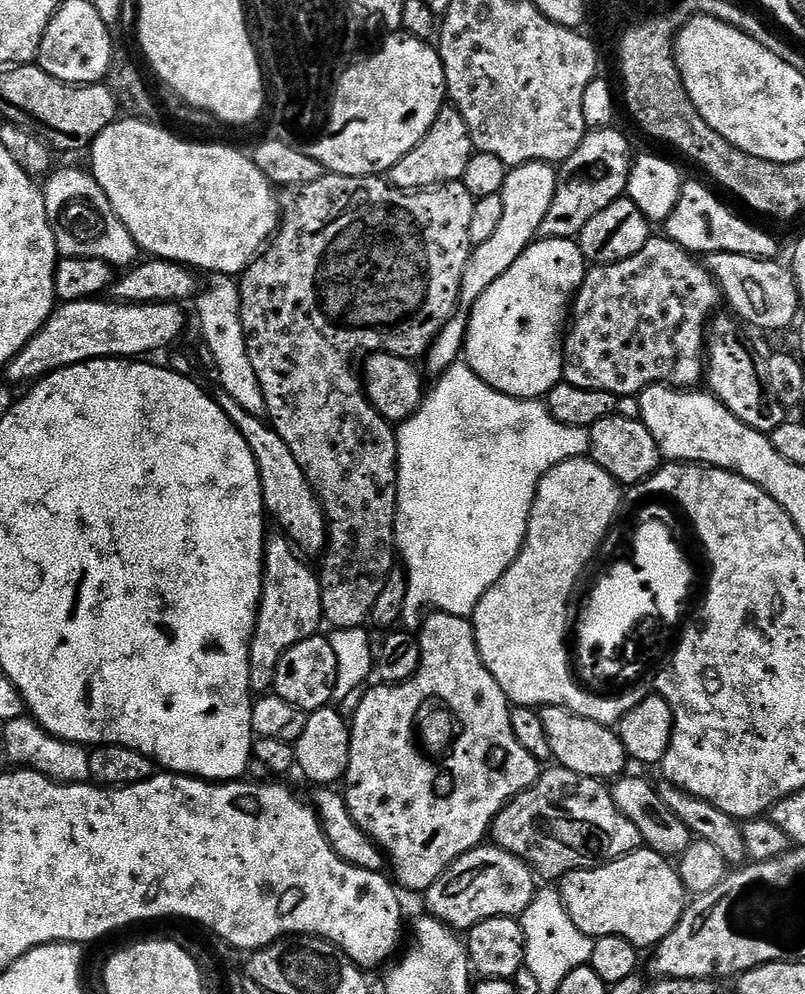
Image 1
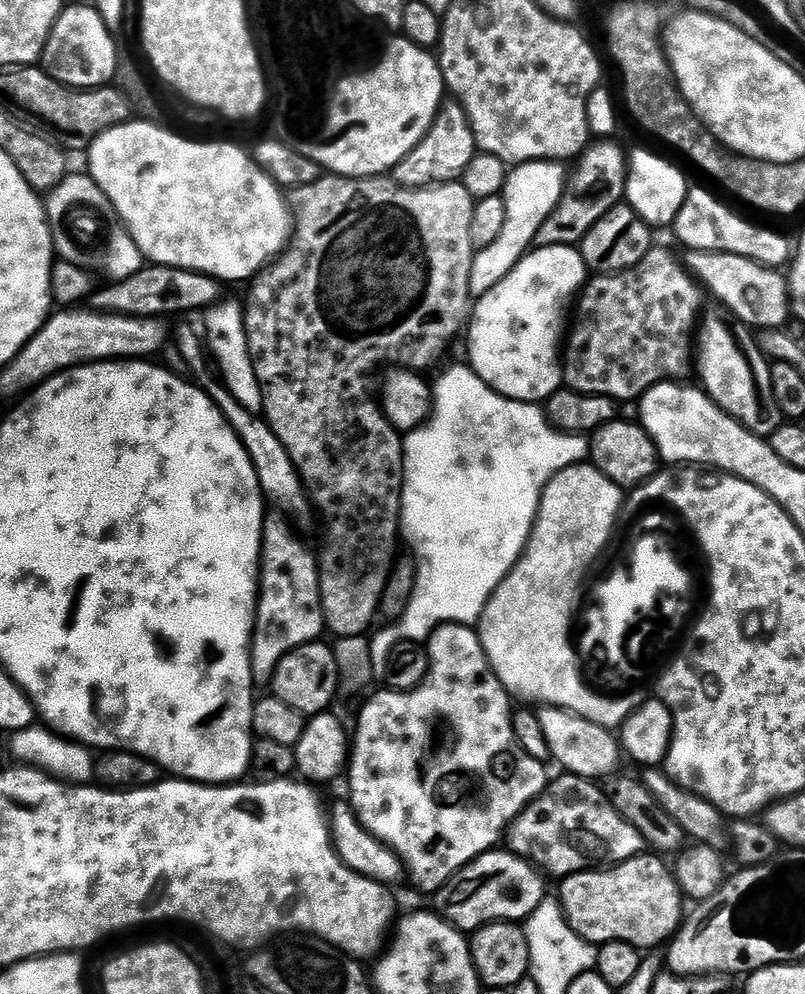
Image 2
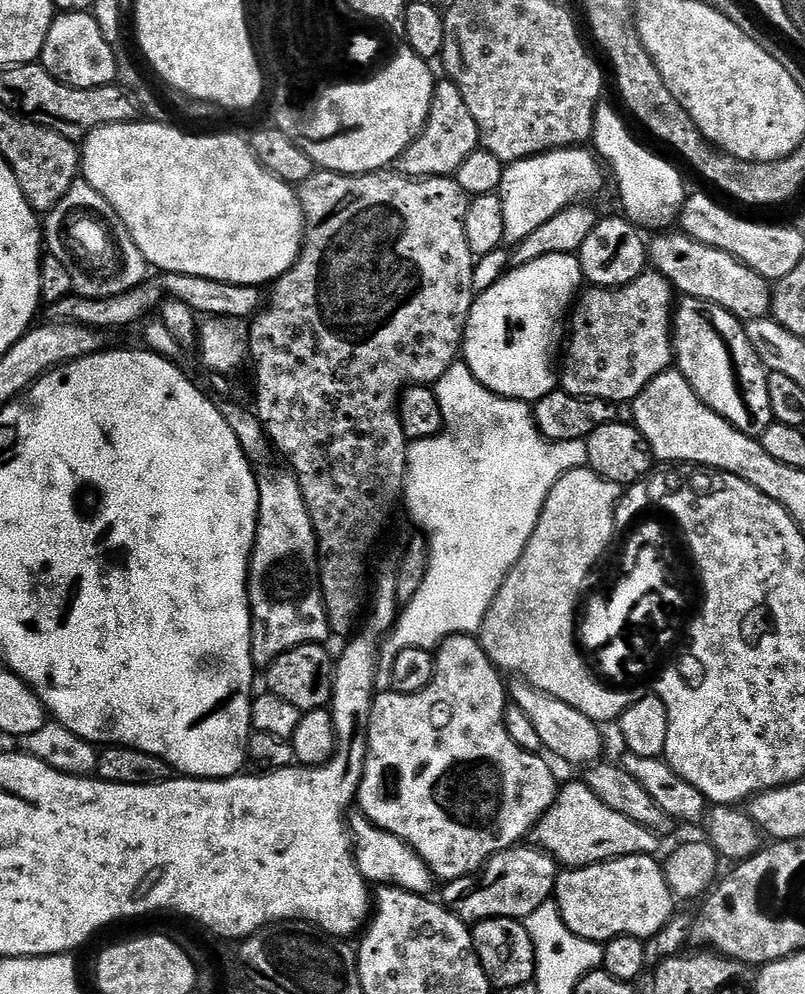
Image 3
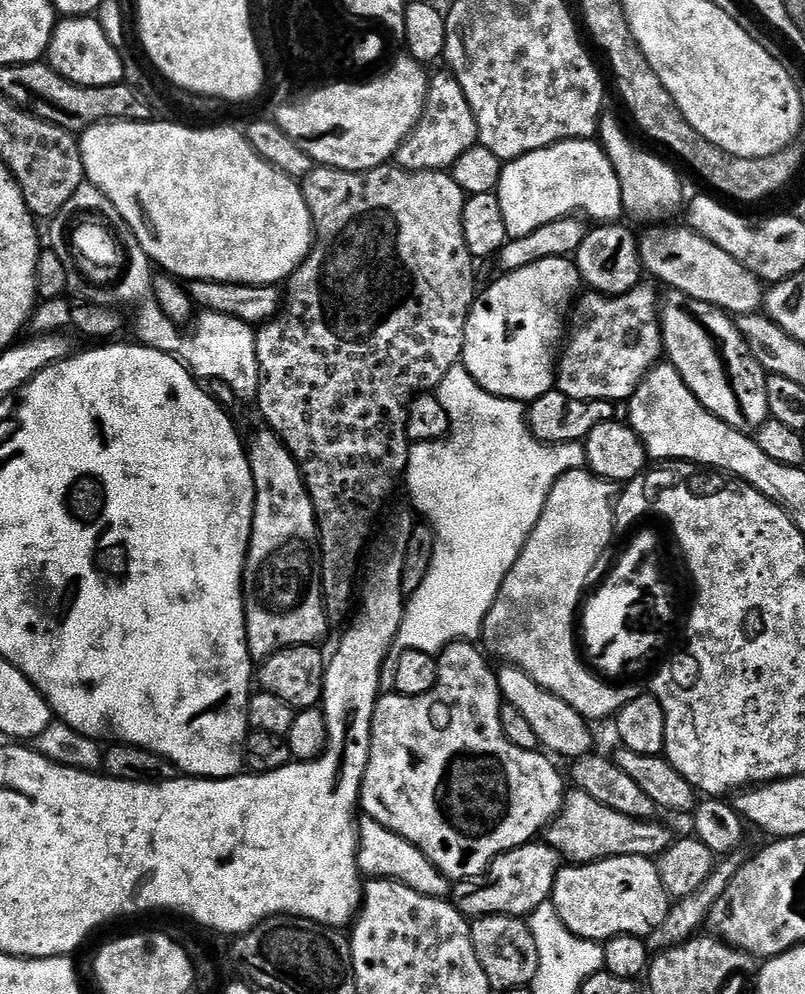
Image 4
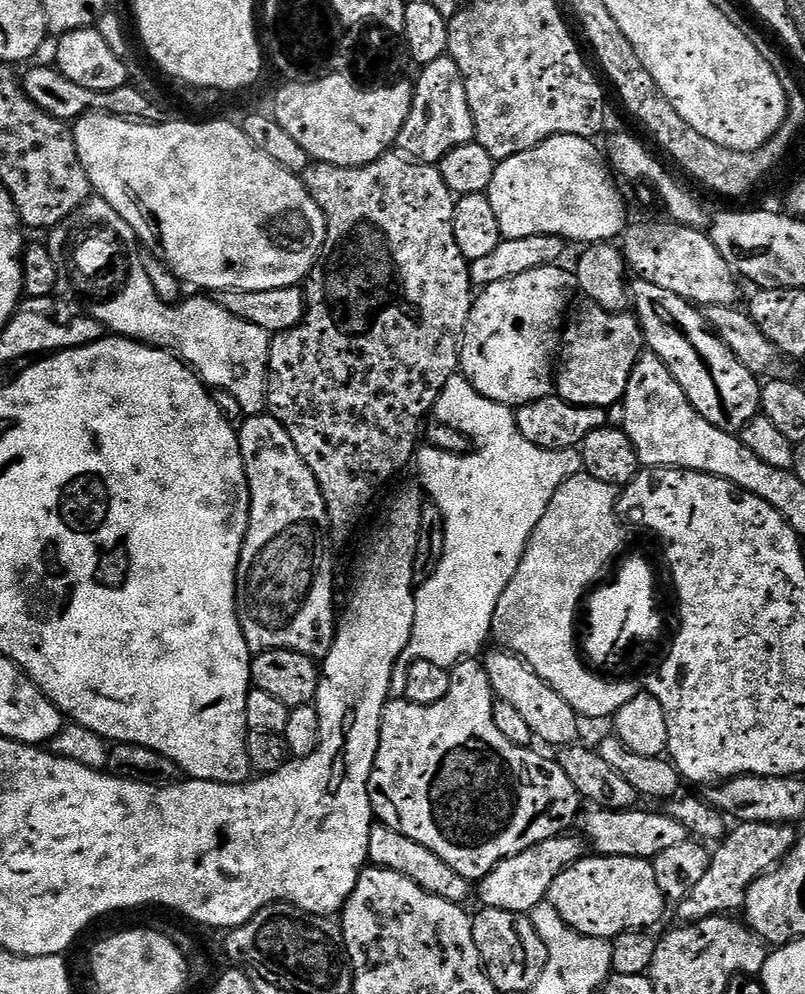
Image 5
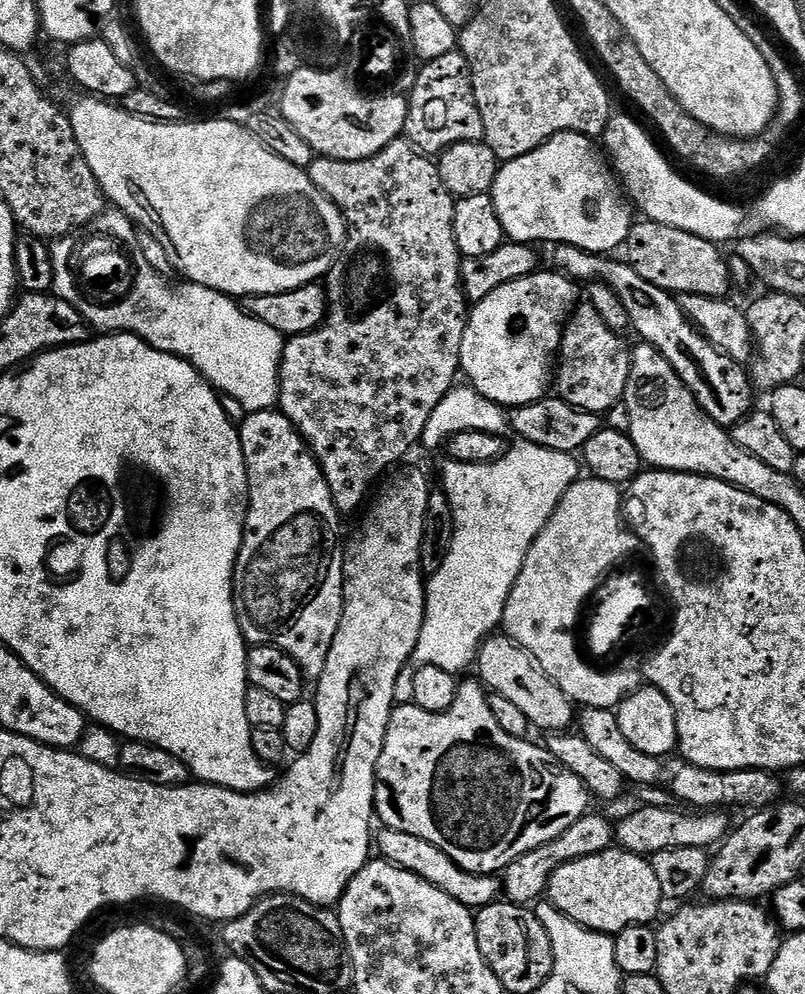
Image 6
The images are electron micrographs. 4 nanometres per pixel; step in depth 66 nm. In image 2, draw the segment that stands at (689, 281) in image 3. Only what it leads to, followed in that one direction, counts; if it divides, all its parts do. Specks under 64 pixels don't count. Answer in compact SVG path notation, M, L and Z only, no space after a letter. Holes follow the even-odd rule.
M729 252L687 253L682 264L705 289L709 288L744 324L753 324L753 329L780 328L784 319L789 319L788 285L785 277L775 268L755 264L745 256ZM781 275L781 276L780 276ZM704 284L705 285L704 285Z

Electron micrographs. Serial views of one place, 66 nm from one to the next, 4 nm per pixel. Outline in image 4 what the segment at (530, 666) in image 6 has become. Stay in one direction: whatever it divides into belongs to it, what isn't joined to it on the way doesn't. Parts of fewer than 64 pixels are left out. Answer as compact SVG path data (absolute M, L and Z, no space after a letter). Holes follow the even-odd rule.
M501 667L498 675L503 703L514 706L526 717L526 722L530 722L534 734L538 734L541 745L549 753L557 752L560 756L575 758L587 756L593 751L592 732L588 729L589 721L579 716L566 702L562 702L562 698L558 698L552 692L546 692L542 686L538 686L538 682L534 682L534 678L530 678L530 674L526 674L518 667Z

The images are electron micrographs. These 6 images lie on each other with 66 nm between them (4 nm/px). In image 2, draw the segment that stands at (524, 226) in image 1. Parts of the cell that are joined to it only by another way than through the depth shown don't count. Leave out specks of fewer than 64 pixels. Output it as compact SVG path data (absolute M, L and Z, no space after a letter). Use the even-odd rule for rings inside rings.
M531 160L529 164L517 164L508 173L504 184L503 197L506 202L506 226L502 234L490 246L479 249L472 257L470 270L470 290L473 297L485 296L533 247L538 230L546 218L560 205L566 187L565 165L555 160Z

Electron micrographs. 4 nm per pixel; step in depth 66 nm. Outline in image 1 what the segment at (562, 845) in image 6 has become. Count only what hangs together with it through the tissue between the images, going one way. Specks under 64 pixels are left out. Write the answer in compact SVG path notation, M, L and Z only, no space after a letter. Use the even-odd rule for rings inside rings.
M495 846L472 848L429 886L427 911L453 930L467 930L495 916L519 918L536 897L535 879L532 869L506 850Z

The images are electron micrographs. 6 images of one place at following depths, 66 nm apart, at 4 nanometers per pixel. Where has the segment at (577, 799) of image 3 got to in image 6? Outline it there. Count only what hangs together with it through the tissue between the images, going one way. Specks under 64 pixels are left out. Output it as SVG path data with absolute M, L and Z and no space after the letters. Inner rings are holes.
M679 807L640 808L632 812L621 824L614 828L614 836L619 847L626 852L632 852L635 856L650 858L656 852L662 850L674 850L675 848L702 848L711 849L719 845L727 837L730 831L730 823L723 811L720 810L681 810Z

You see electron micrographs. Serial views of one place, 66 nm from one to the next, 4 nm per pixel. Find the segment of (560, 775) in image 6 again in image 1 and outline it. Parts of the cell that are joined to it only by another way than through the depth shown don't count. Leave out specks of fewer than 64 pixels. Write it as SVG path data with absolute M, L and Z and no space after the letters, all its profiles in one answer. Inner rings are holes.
M436 612L429 615L421 623L418 629L418 639L420 642L420 665L408 681L404 684L380 684L375 686L376 688L369 687L359 697L361 700L360 705L356 708L356 717L351 717L350 720L350 754L348 755L348 771L342 795L356 825L380 847L390 868L392 864L393 873L391 872L391 875L394 877L395 883L401 889L403 889L402 887L409 888L412 892L424 894L427 893L429 886L459 856L466 854L472 848L481 847L485 843L492 823L496 820L496 815L507 807L509 801L520 796L527 788L536 783L536 779L540 777L542 771L542 764L530 754L526 754L526 750L522 750L522 742L518 742L518 738L514 738L514 730L510 726L508 695L504 693L502 686L498 686L494 674L490 674L490 670L486 670L486 666L482 662L471 619L445 612Z

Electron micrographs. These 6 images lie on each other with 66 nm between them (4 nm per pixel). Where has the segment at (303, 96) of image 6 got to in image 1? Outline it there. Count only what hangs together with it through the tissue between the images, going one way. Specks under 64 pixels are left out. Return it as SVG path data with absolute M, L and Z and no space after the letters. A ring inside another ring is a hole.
M413 36L409 39L393 39L389 40L387 48L384 52L377 56L376 60L360 67L359 70L350 72L348 76L341 80L339 93L335 100L335 111L333 113L333 120L331 131L327 134L327 139L323 144L316 145L312 148L312 156L318 162L322 162L322 166L329 173L338 176L380 176L387 173L388 169L393 168L407 152L414 150L414 146L418 146L418 142L422 142L422 138L430 130L430 126L434 126L434 118L438 118L440 109L446 104L446 89L444 87L444 64L440 61L439 51L429 41L419 40Z

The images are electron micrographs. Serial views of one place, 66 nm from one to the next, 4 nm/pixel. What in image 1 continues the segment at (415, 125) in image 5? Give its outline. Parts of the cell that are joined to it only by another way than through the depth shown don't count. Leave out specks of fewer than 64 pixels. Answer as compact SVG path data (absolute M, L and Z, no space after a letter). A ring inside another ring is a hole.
M445 106L440 109L438 118L434 118L434 126L393 166L388 169L386 179L394 188L401 190L431 190L453 182L463 181L466 166L474 155L470 130L466 130L466 118L457 108Z

